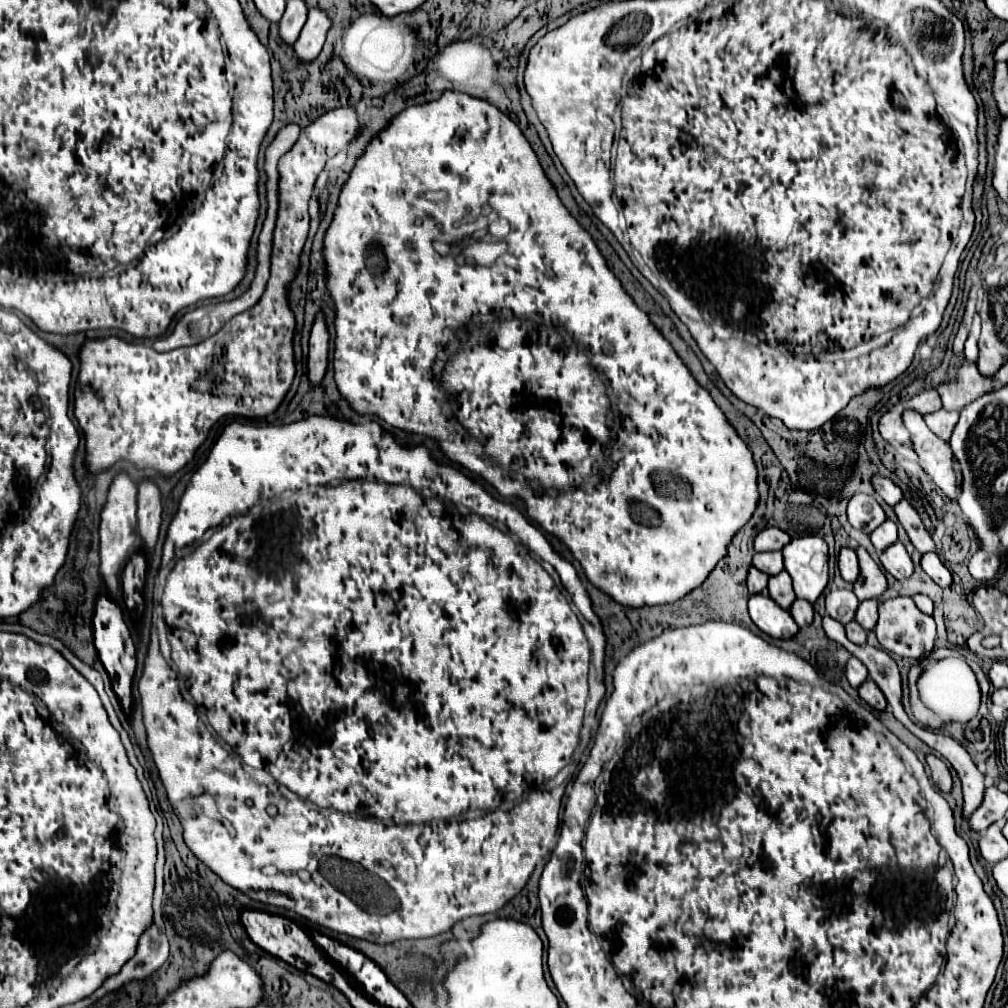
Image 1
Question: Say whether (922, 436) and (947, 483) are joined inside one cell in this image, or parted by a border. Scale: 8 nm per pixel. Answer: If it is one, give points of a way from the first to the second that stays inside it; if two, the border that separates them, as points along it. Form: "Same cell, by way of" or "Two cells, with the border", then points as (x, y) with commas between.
Same cell, by way of (918, 449)

